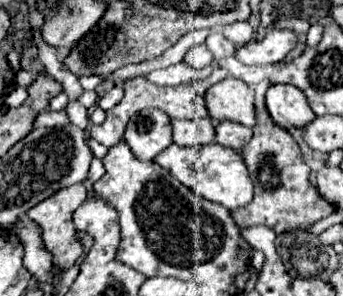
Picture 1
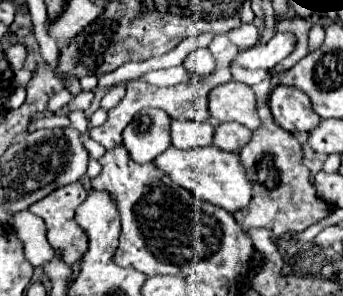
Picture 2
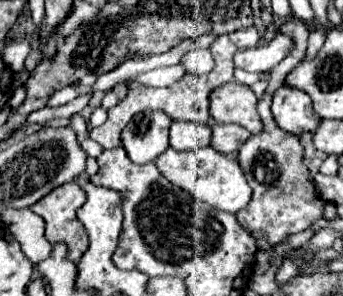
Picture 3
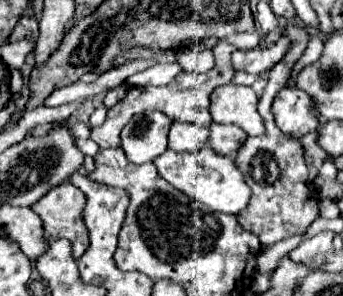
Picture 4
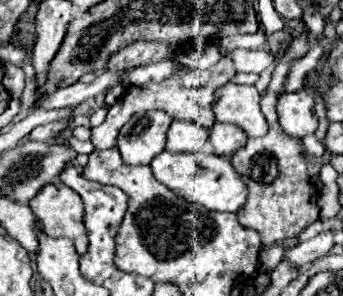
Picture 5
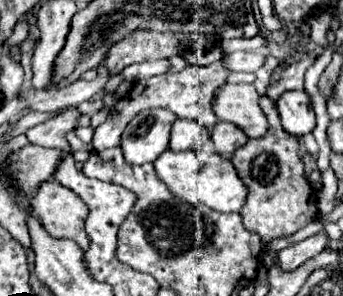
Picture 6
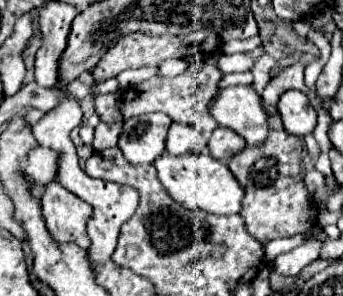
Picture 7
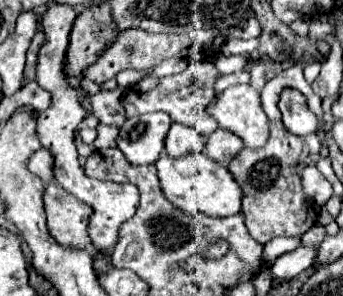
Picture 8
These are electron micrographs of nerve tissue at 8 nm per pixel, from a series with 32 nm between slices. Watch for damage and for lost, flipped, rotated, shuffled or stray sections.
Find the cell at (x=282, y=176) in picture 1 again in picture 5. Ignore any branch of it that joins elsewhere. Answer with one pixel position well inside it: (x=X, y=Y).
(x=283, y=200)

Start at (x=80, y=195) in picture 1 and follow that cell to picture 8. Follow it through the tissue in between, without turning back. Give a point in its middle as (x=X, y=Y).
(x=67, y=219)

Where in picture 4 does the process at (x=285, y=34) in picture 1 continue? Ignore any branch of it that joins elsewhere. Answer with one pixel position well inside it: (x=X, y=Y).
(x=256, y=61)

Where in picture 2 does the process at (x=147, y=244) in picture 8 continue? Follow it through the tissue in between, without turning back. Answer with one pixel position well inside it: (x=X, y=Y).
(x=164, y=231)

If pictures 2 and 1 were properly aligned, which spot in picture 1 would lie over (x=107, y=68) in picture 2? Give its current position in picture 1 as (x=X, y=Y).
(x=106, y=68)

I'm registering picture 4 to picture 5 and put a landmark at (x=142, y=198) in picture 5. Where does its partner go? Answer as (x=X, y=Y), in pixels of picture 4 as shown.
(x=146, y=196)

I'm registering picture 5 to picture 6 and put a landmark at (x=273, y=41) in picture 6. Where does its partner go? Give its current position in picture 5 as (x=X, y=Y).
(x=274, y=40)

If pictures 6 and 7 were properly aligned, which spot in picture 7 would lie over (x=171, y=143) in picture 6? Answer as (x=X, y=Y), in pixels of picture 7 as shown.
(x=168, y=146)

